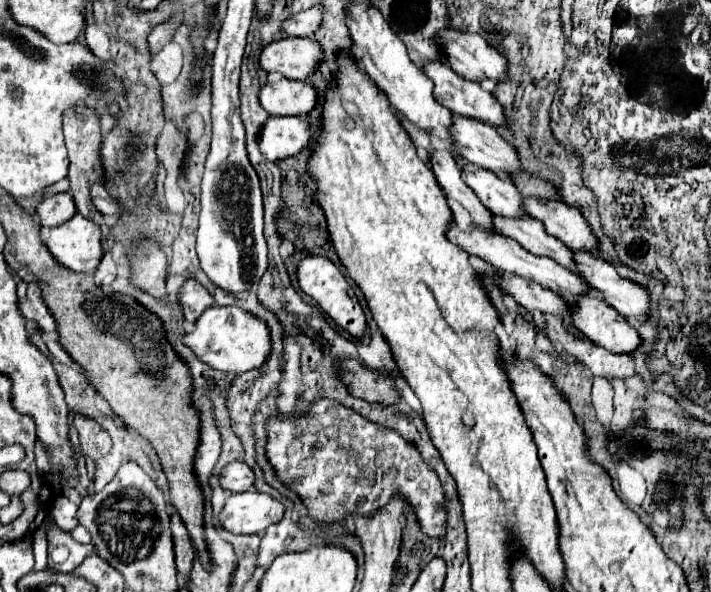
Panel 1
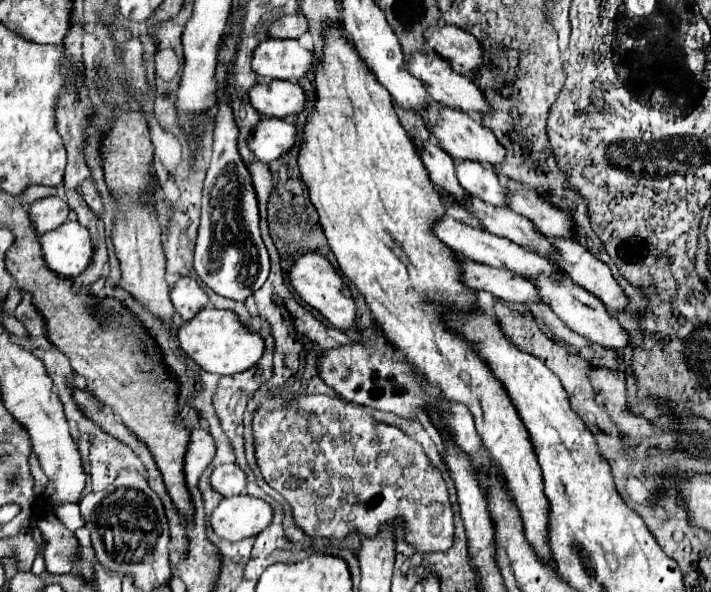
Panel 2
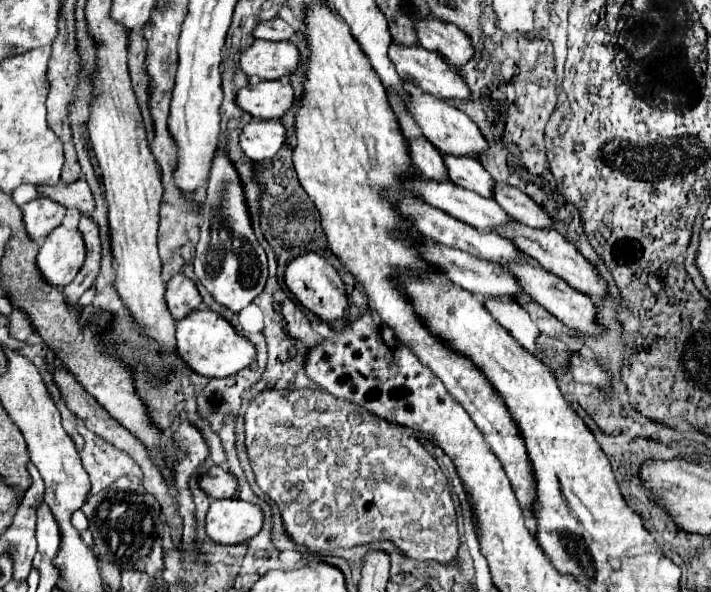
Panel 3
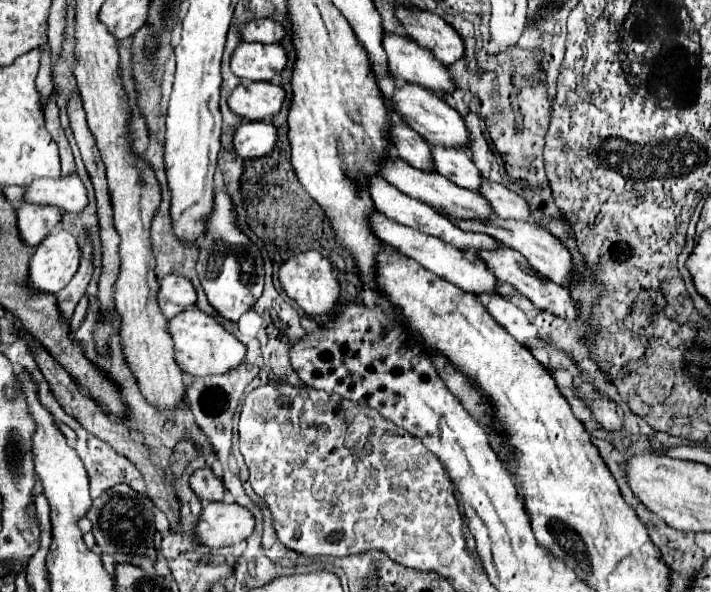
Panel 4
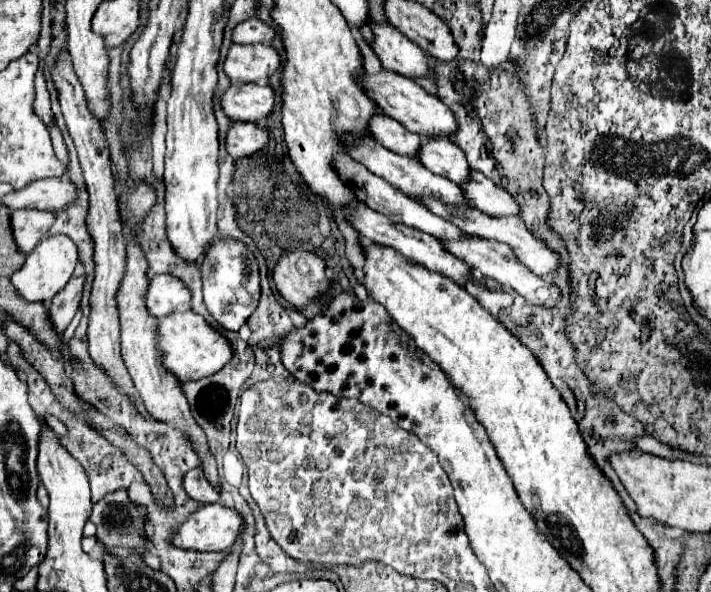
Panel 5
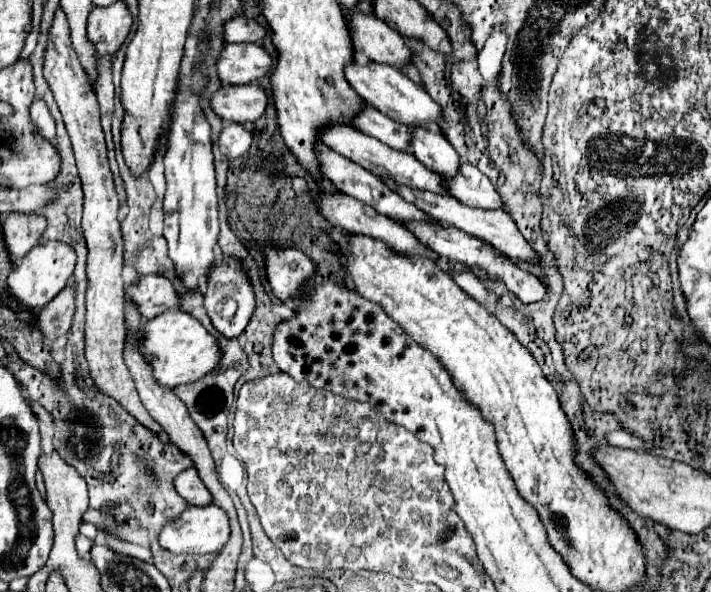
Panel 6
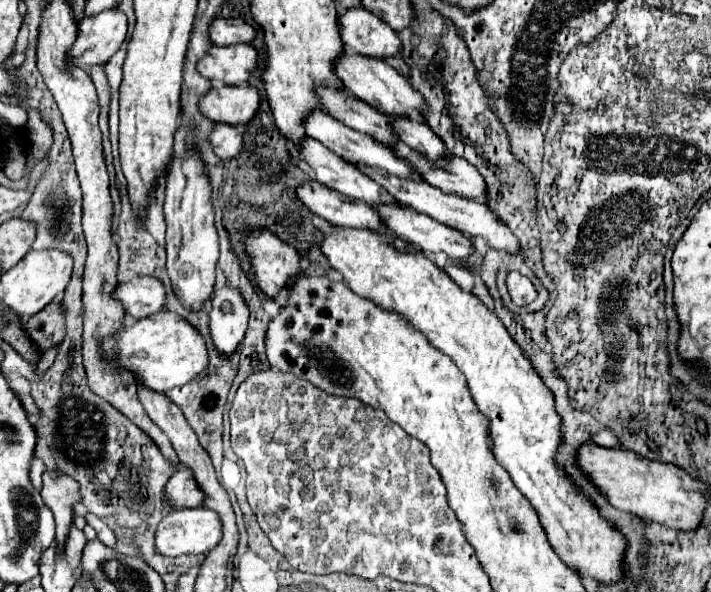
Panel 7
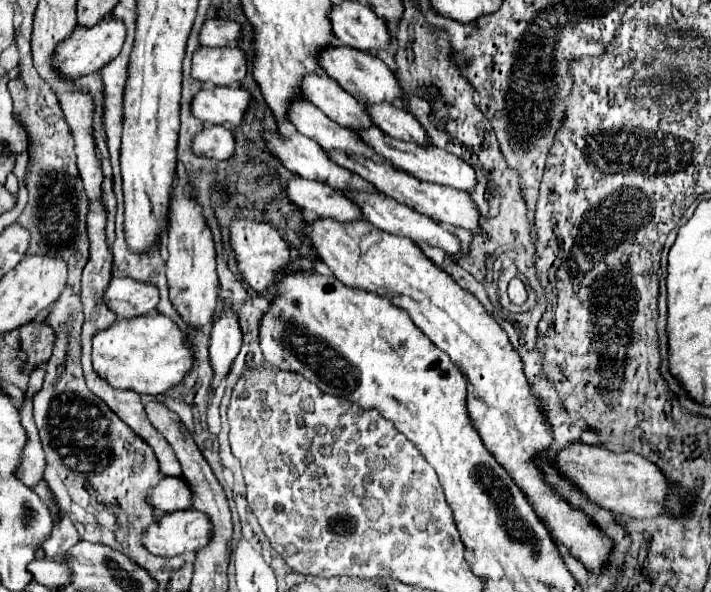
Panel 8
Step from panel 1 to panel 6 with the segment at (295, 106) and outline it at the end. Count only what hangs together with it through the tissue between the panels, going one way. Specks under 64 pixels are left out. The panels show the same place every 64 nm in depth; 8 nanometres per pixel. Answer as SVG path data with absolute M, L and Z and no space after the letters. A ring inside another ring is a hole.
M260 84L222 86L212 96L212 108L226 122L252 124L266 112L268 96Z

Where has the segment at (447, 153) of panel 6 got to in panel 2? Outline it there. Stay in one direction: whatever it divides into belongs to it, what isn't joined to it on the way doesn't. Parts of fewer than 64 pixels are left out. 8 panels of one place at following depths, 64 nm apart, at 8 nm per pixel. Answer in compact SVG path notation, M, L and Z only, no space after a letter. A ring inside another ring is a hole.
M462 160L456 164L456 176L472 196L478 196L480 200L496 208L508 208L510 190L496 180L494 168L488 168L484 164L472 164L470 160Z

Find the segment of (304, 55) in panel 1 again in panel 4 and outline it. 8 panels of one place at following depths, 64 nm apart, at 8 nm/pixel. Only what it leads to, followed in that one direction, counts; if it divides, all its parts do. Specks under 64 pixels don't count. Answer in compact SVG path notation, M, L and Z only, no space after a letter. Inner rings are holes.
M244 42L232 56L232 72L242 80L272 80L282 74L288 60L282 44Z

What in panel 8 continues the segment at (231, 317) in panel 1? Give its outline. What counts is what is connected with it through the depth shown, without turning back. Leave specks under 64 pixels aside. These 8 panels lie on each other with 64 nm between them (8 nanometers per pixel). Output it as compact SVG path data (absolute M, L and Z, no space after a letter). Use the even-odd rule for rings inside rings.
M154 312L136 320L118 320L92 340L92 364L96 372L114 388L132 388L138 394L158 396L180 384L194 366L194 354L188 346L188 334L172 318Z

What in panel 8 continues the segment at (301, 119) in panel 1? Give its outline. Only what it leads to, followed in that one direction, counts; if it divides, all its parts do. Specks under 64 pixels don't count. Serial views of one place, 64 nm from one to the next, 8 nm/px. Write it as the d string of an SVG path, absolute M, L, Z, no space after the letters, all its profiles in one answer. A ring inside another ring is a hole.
M204 126L204 130L194 138L192 148L196 154L214 158L214 160L228 160L236 150L234 132L226 126Z

